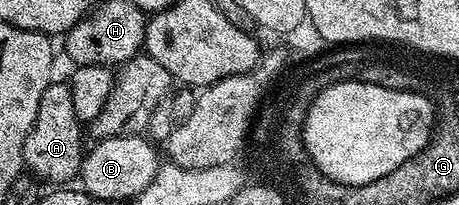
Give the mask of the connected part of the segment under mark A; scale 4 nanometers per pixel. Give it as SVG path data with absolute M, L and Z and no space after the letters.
M54 81L47 85L47 89L43 89L43 97L39 97L39 113L35 113L35 125L31 125L31 133L27 133L27 141L23 145L23 167L28 174L36 177L38 180L44 181L46 179L47 182L53 183L49 185L69 185L69 183L78 178L81 173L81 161L83 158L83 146L81 147L81 131L83 135L83 124L80 123L75 117L75 108L71 101L71 89L69 88L68 82L65 81Z

